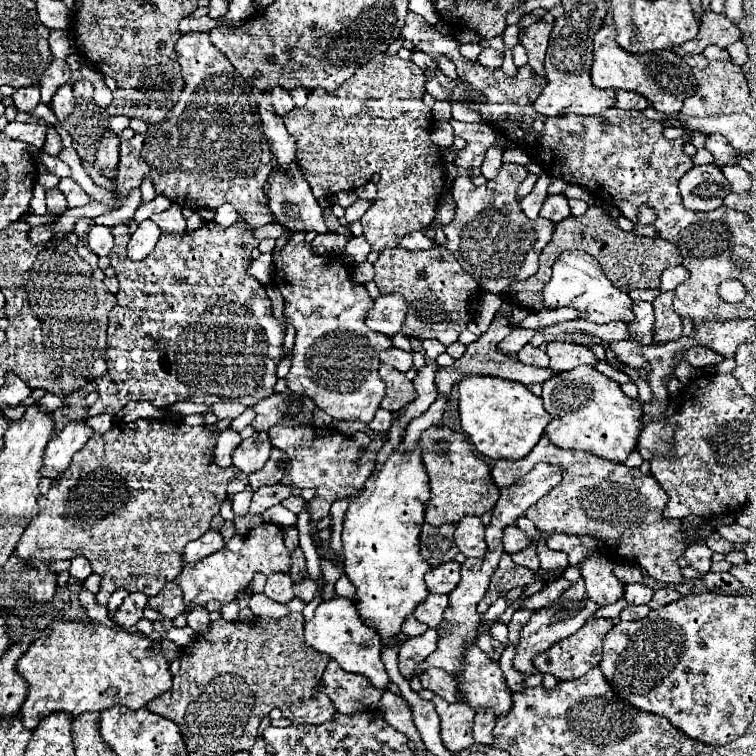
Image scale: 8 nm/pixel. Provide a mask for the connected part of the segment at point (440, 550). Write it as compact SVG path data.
M423 524L421 530L421 556L423 560L429 562L431 568L437 568L445 562L451 562L457 554L459 548L455 546L455 526L453 524L443 524L443 526L431 526Z

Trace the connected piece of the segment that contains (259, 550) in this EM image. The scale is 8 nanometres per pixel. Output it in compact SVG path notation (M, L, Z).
M263 522L247 534L245 544L239 552L231 552L229 548L223 548L203 560L199 560L191 568L183 568L183 572L177 576L175 582L183 588L183 596L185 596L187 606L191 606L191 604L203 606L211 600L227 604L227 602L235 600L237 594L251 584L251 580L257 572L261 572L265 576L275 574L275 572L287 574L289 566L291 566L291 556L283 544L283 528Z

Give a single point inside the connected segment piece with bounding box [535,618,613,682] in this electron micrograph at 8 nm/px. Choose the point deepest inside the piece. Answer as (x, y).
(571, 658)

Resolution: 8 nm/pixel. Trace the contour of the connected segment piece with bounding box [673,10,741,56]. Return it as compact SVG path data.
M705 10L701 20L699 20L697 36L693 40L689 40L687 44L683 44L679 48L673 48L673 50L679 56L701 54L711 44L725 50L729 44L737 42L739 38L741 38L741 32L723 14L717 14L713 10Z

